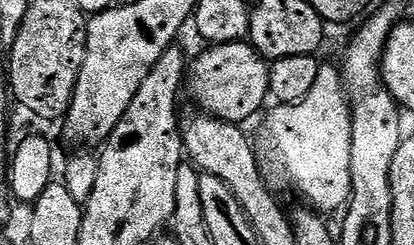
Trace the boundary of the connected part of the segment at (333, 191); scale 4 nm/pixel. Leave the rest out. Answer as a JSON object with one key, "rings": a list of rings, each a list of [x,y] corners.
{"rings":[[[327,62],[321,63],[318,79],[302,102],[276,104],[270,108],[267,109],[268,117],[260,124],[260,140],[258,136],[261,172],[265,177],[281,180],[286,187],[293,188],[302,199],[308,200],[309,209],[320,214],[339,213],[352,194],[352,110],[341,69],[337,65],[335,68]]]}

